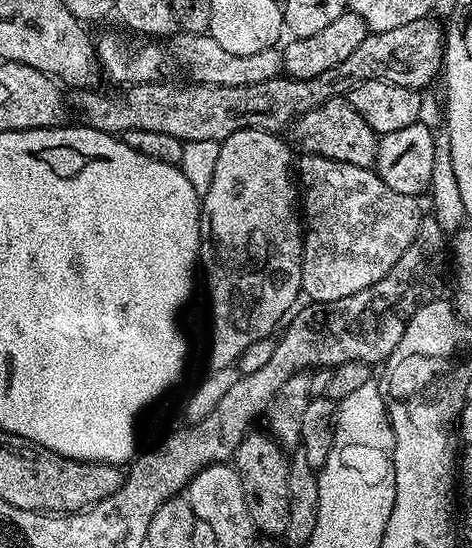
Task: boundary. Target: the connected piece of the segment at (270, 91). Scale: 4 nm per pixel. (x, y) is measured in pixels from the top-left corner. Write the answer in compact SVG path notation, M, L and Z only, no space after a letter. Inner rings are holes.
M429 16L406 25L395 26L394 29L373 32L363 39L350 56L346 57L333 69L328 69L317 77L293 79L279 75L253 85L234 85L233 87L205 87L203 85L187 85L188 87L171 87L165 81L154 83L134 83L125 86L117 95L97 89L76 89L70 95L70 107L80 114L79 122L85 127L93 127L107 135L123 136L130 129L150 129L154 133L167 133L170 137L178 137L184 144L190 141L223 141L230 133L238 133L246 129L256 129L278 133L286 125L291 126L297 119L303 118L310 109L317 108L325 101L345 96L360 84L370 80L385 80L388 84L401 85L403 88L425 90L436 77L441 74L444 58L443 28L431 20Z

